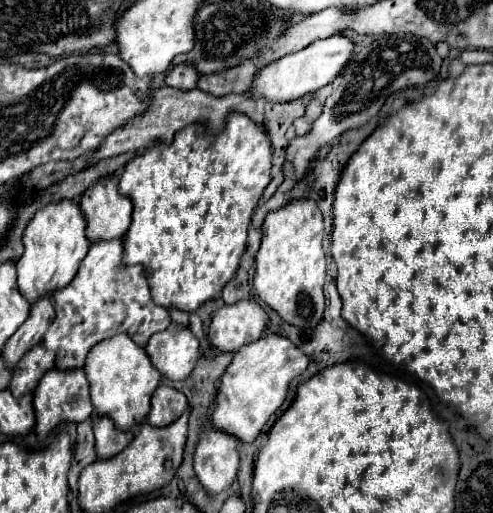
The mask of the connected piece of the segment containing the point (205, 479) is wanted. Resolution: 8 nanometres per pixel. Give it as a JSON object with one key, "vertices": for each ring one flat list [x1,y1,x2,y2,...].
{"vertices":[[207,421,195,451,195,473,209,495,223,493,233,485,239,469,237,445,235,437,215,431,211,421]]}

